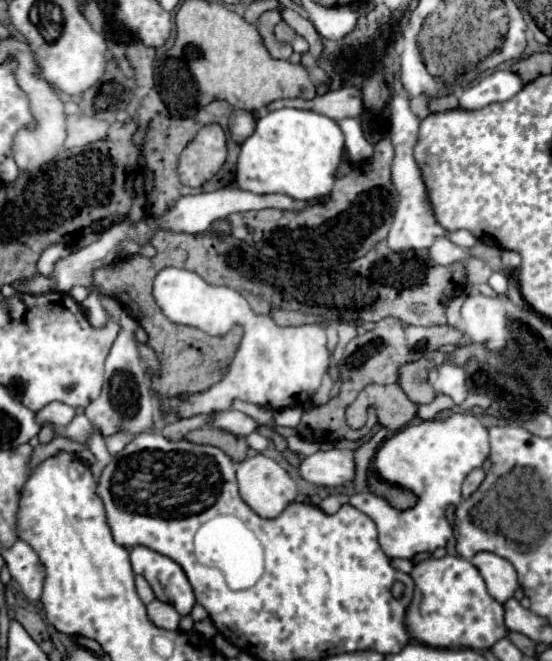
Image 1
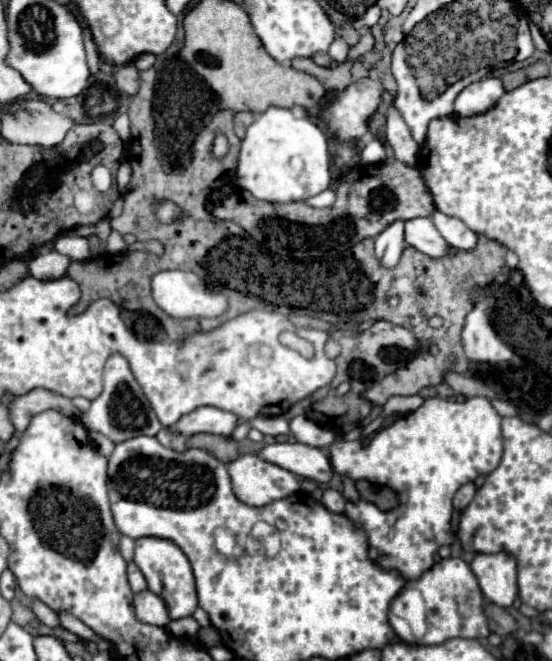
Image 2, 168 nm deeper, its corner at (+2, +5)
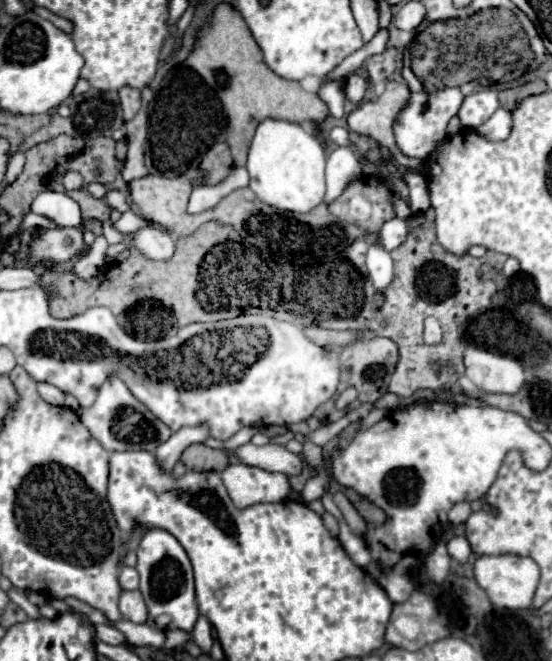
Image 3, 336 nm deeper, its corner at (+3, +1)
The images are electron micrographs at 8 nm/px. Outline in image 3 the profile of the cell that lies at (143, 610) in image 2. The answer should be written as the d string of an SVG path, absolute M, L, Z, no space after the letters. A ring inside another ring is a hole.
M139 589L121 591L119 611L121 611L123 619L127 619L127 621L133 621L133 623L145 623L147 621L147 607L145 607L145 601L143 601Z

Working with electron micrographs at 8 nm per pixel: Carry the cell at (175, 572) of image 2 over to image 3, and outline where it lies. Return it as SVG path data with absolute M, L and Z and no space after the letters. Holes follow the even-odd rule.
M153 527L143 535L137 547L137 573L141 577L139 591L143 593L143 599L149 609L147 623L157 629L155 619L165 613L173 617L175 629L193 631L193 625L199 617L197 601L195 601L195 587L193 587L193 569L191 569L191 561L185 549L169 531Z

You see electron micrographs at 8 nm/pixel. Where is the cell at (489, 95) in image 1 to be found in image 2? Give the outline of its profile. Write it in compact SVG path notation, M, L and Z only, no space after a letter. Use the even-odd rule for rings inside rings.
M486 77L482 81L476 81L460 91L460 95L454 101L454 113L456 115L478 115L490 109L502 95L504 85L498 77Z

